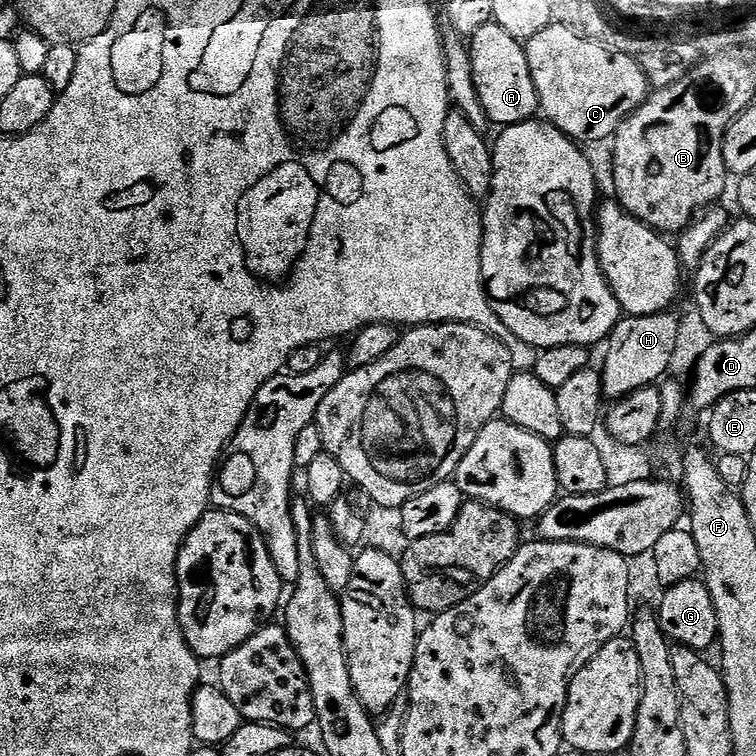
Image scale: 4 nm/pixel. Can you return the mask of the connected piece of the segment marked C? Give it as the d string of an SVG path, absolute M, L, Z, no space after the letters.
M554 22L546 30L542 30L542 34L534 34L534 38L527 40L524 53L530 62L530 78L534 78L534 90L538 94L539 111L543 119L562 130L562 134L566 134L571 140L585 145L596 144L599 140L611 141L624 119L643 106L650 95L646 74L637 57L603 48L601 44L588 40L564 24Z

